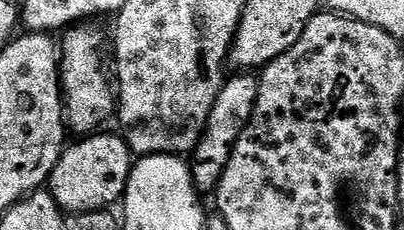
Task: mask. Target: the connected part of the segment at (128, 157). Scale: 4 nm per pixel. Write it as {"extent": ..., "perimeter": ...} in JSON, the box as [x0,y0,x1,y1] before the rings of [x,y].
{"extent":[49,132,133,214],"perimeter":[[[95,132],[80,137],[60,154],[49,179],[49,193],[67,214],[80,214],[90,210],[106,210],[122,199],[131,175],[133,155],[127,141],[118,133]]]}

